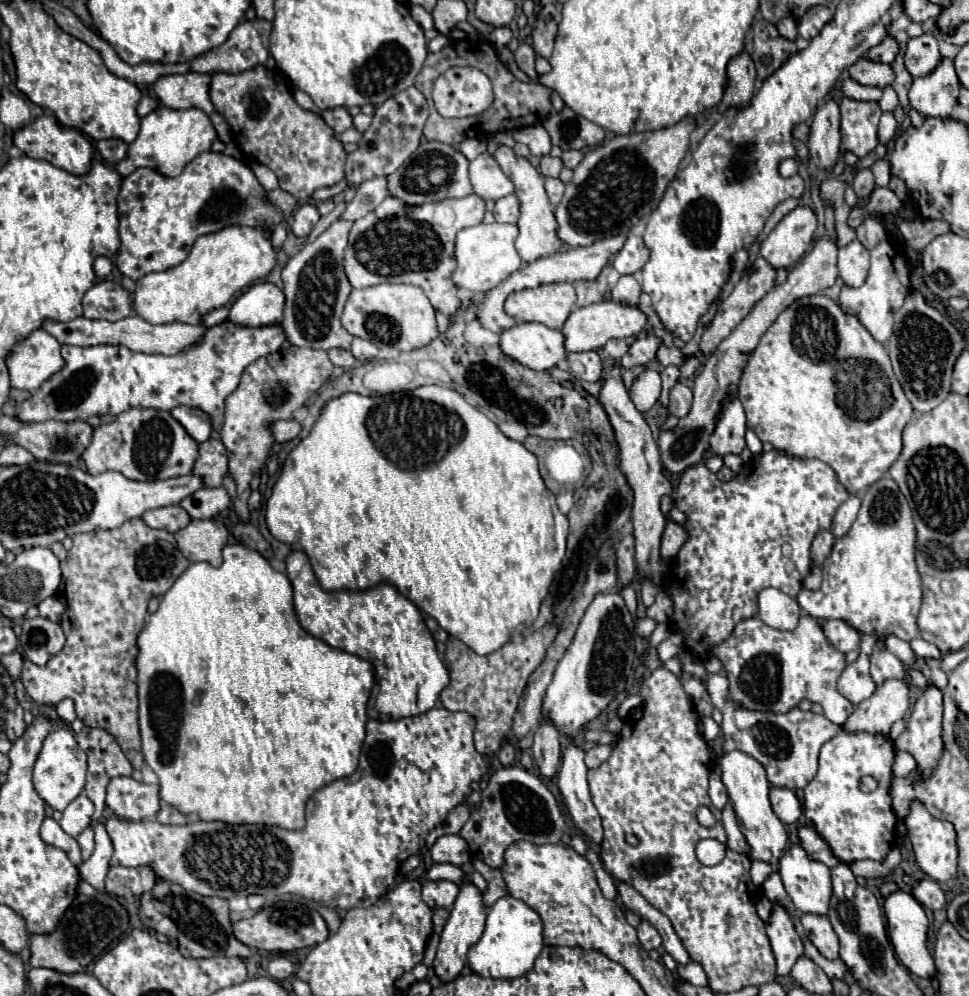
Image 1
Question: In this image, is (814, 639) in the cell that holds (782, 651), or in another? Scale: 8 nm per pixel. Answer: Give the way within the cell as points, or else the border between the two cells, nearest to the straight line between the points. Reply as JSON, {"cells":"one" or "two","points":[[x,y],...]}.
{"cells":"one","points":[[805,639],[812,634]]}

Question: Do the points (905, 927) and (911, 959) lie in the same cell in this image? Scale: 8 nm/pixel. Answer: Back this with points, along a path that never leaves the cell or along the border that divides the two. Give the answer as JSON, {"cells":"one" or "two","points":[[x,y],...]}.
{"cells":"one","points":[[911,943]]}

